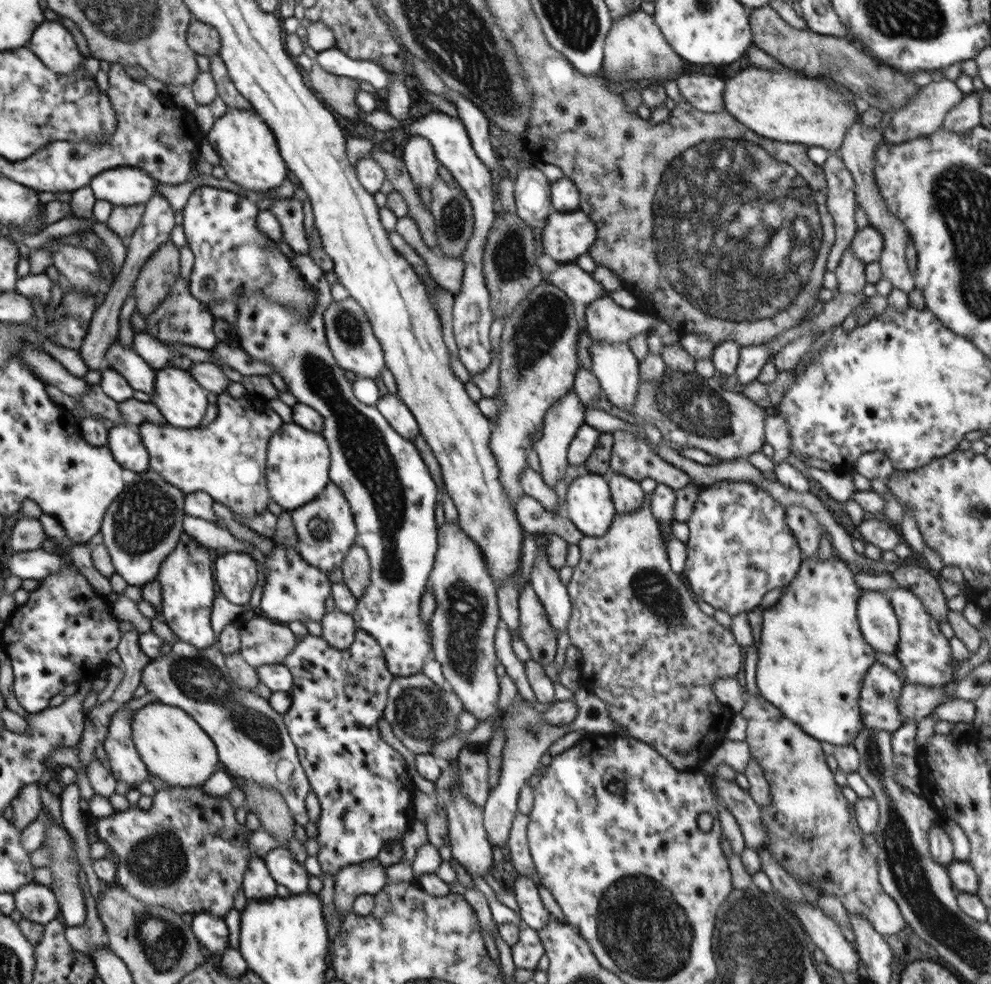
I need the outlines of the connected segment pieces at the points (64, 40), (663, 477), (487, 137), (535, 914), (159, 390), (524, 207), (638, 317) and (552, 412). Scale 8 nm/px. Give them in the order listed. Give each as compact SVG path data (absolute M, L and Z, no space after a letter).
M43 20L32 33L31 39L28 42L28 48L35 56L40 57L40 61L56 72L58 75L68 75L76 72L80 68L80 62L86 58L78 52L76 42L72 40L72 34L62 26L58 21Z
M623 430L609 434L612 444L610 470L619 472L636 482L653 478L657 483L667 484L675 491L688 486L692 478L682 469L664 461L645 440Z
M461 95L455 96L453 102L478 158L490 171L498 170L500 172L502 167L498 165L498 160L492 149L493 137L489 131L490 121L488 122L485 112Z
M519 875L515 880L515 898L520 906L521 920L534 930L544 928L551 919L556 919L544 907L538 893L536 876Z
M168 366L156 370L154 394L151 397L167 423L178 428L200 425L209 393L186 369Z
M536 167L522 169L514 183L517 215L530 227L536 220L544 220L555 210L551 202L551 183Z
M605 294L586 307L585 328L594 343L626 343L642 333L653 333L657 317L625 309Z
M572 388L545 412L543 426L535 442L534 449L539 456L541 477L544 479L546 486L552 490L555 490L557 482L563 478L566 468L569 466L567 452L577 430L584 423L585 409L586 406L582 404L582 401Z

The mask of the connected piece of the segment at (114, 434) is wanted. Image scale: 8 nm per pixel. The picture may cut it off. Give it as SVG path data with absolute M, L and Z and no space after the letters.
M115 424L108 430L107 439L114 460L122 468L135 473L149 470L149 452L142 444L137 427Z

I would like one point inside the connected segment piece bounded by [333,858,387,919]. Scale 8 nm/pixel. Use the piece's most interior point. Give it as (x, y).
(367, 878)

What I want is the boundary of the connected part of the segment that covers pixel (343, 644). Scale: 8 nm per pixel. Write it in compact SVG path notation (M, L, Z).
M337 610L327 612L320 623L322 627L321 636L330 643L330 646L344 650L354 642L357 628L350 614Z

